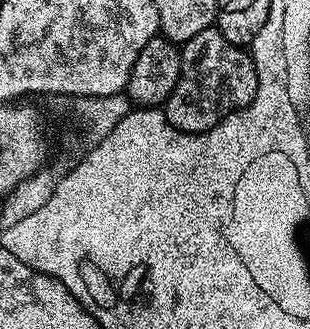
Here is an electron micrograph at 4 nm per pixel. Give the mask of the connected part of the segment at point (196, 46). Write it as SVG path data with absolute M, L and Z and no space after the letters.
M209 28L180 46L178 84L162 109L174 128L191 134L203 134L218 125L227 114L249 106L257 88L258 76L251 53L243 46L230 44L220 30Z

